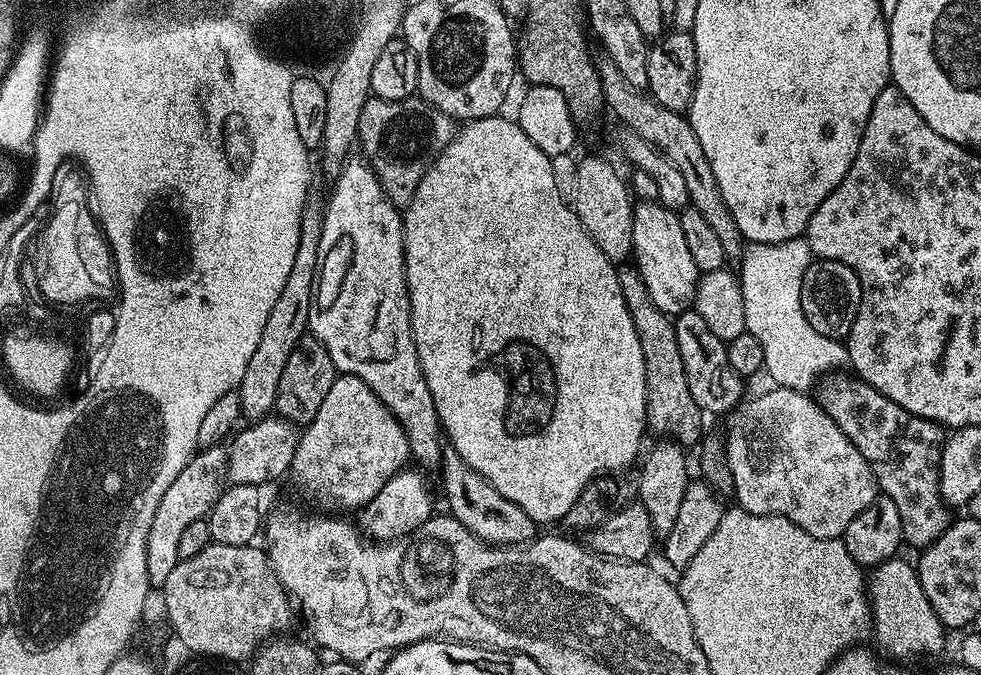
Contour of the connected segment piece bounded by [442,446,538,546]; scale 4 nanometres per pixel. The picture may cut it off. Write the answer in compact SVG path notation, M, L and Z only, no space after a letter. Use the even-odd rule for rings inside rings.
M451 446L443 449L442 469L443 468L445 490L448 492L468 492L464 496L465 502L468 504L476 504L476 508L470 509L468 516L466 515L466 523L468 529L476 533L480 539L488 541L488 543L493 546L504 546L509 544L526 544L537 535L538 525L535 520L531 520L530 517L528 517L526 510L514 506L514 502L502 498L502 494L498 494L498 490L494 490L490 486L490 482L486 482L486 478L482 478L482 474L478 474L478 470L474 470L463 458L457 456L455 449Z

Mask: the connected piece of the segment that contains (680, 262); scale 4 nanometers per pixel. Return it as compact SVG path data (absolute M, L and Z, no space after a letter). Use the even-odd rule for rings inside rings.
M640 202L633 207L632 256L658 310L675 318L695 305L696 281L702 273L694 266L694 258L690 258L690 249L686 247L686 237L682 234L682 222L673 209L659 202Z

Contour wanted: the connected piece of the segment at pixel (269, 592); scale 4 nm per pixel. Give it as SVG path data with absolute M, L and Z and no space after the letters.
M213 542L206 543L201 552L192 557L181 559L170 570L170 578L162 585L164 592L163 610L169 611L176 628L192 648L205 652L219 652L228 656L243 656L244 653L256 655L257 648L269 638L283 633L284 628L294 616L294 608L288 599L288 593L278 582L272 565L268 562L268 553L263 547L252 544L226 546Z

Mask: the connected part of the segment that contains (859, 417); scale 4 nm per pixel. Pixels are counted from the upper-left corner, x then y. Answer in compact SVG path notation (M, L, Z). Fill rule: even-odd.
M829 379L819 389L821 392L820 396L818 395L818 403L825 414L840 427L842 434L850 438L850 442L860 451L862 458L866 458L866 462L876 475L879 491L898 506L898 514L902 514L905 541L909 545L912 543L916 550L923 550L935 542L950 525L950 509L940 497L940 455L944 450L945 429L930 420L922 420L902 410L902 406L890 402L890 398L874 390L874 386L870 386L864 380L851 379Z

